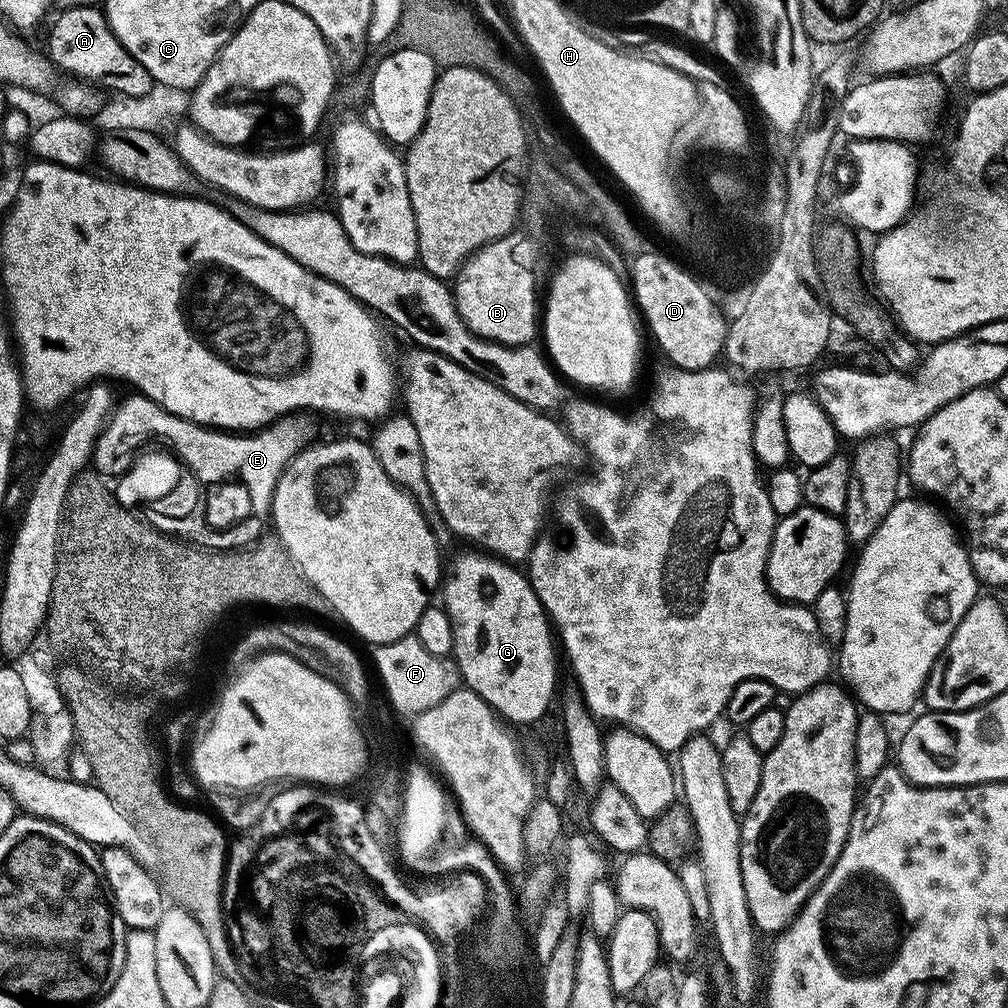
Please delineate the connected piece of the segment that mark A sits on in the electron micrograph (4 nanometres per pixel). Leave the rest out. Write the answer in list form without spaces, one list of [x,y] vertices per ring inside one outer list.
[[[65,7],[60,13],[48,32],[46,55],[61,73],[101,90],[109,88],[110,93],[129,101],[150,93],[154,83],[150,70],[146,70],[146,66],[142,66],[142,62],[132,57],[126,46],[114,38],[99,7]]]

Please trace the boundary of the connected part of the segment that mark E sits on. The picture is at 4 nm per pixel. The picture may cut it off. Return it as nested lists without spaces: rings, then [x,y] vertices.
[[[137,392],[130,394],[115,405],[96,440],[91,458],[93,469],[104,478],[117,478],[129,469],[134,458],[132,453],[128,454],[142,440],[152,436],[164,438],[172,444],[171,449],[178,460],[190,469],[201,485],[232,480],[240,485],[245,494],[232,495],[230,500],[234,504],[228,508],[208,509],[206,522],[212,528],[232,528],[240,521],[249,520],[248,524],[239,528],[237,543],[242,546],[253,544],[265,531],[263,519],[266,520],[271,515],[273,492],[285,466],[317,437],[313,420],[315,417],[306,412],[291,412],[257,432],[240,435],[182,419],[181,416],[170,414],[148,396]]]

